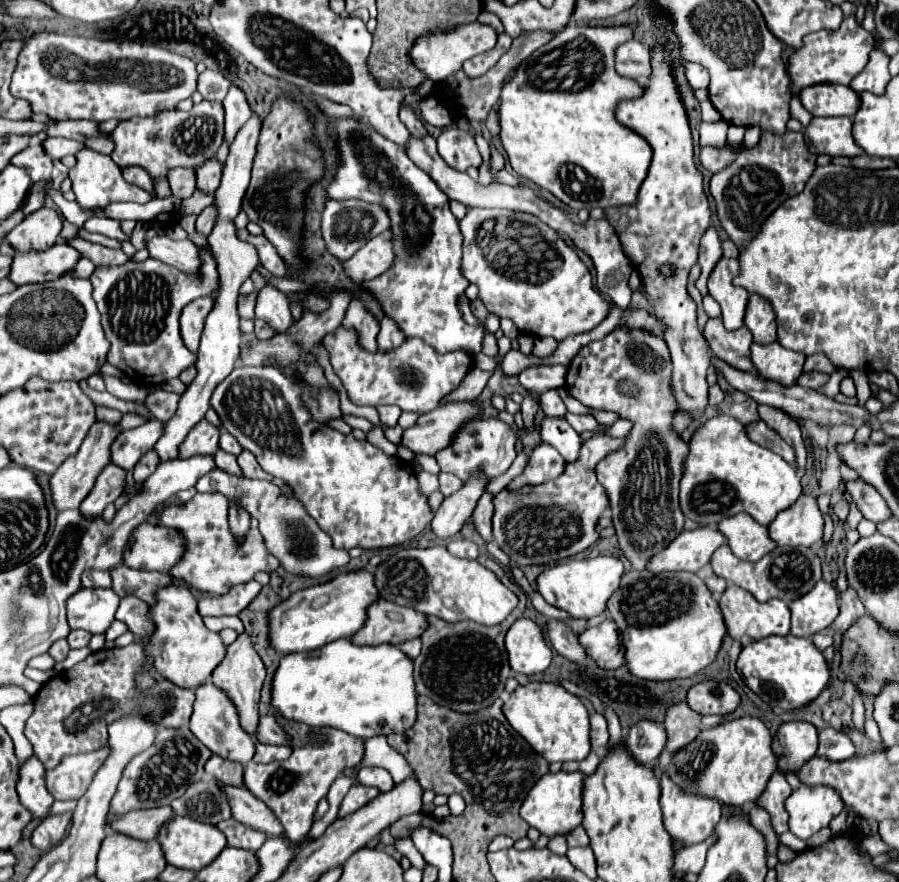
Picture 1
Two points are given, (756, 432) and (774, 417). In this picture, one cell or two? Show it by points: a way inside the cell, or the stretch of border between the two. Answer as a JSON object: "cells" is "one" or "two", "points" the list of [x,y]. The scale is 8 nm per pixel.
{"cells":"two","points":[[761,421],[764,421],[768,428],[775,430],[788,444],[791,444],[791,447],[794,447],[799,470]]}

